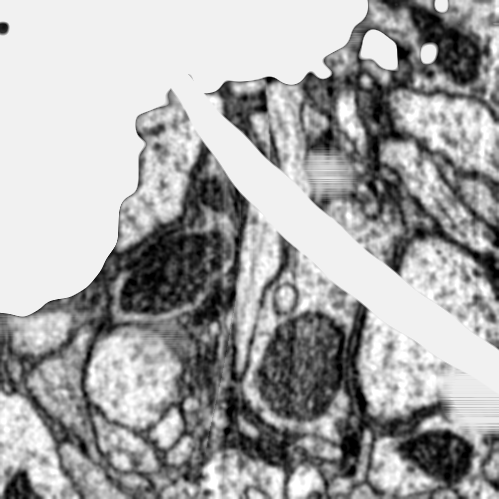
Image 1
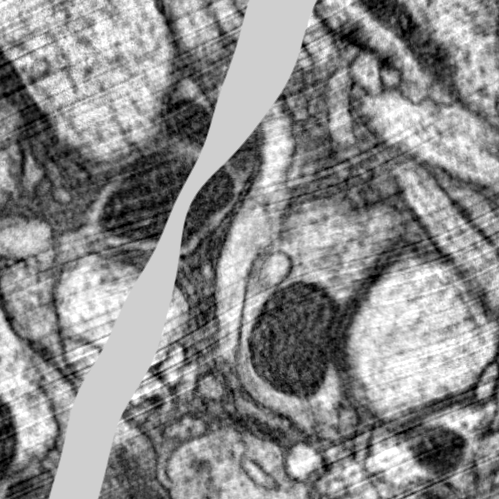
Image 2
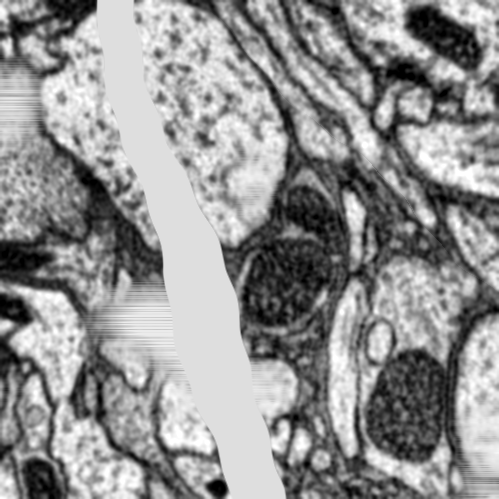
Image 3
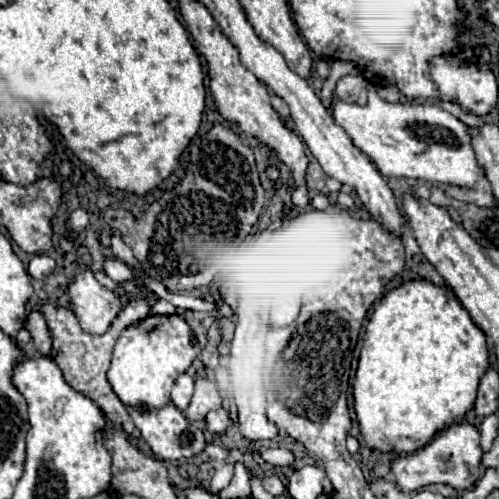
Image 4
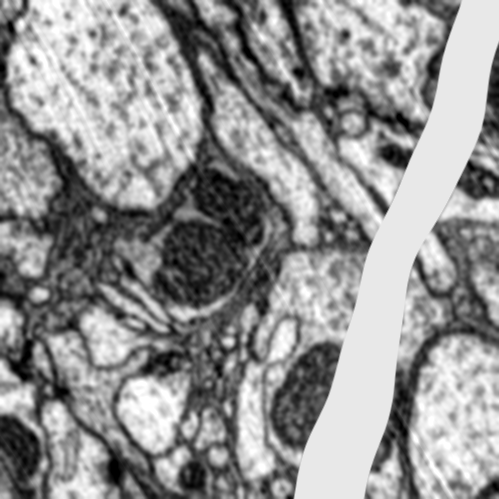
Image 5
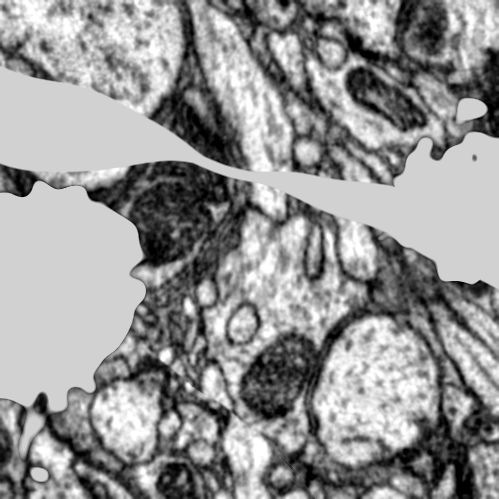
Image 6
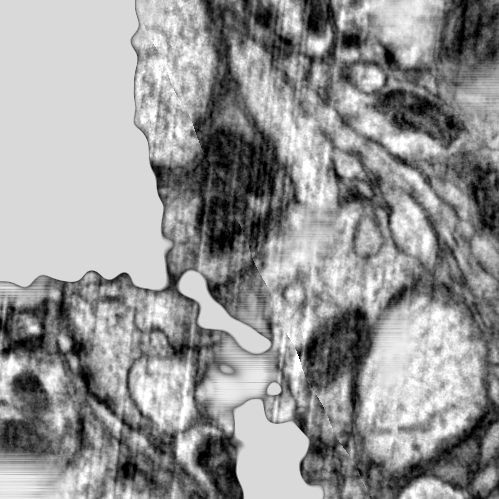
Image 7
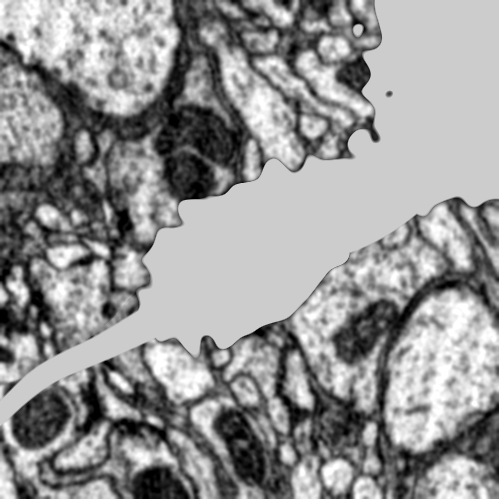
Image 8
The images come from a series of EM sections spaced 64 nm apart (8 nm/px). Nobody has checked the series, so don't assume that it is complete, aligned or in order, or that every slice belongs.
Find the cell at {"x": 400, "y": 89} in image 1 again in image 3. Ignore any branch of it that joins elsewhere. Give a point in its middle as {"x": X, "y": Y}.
{"x": 488, "y": 157}

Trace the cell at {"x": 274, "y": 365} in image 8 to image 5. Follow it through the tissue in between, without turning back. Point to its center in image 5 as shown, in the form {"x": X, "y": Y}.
{"x": 213, "y": 430}

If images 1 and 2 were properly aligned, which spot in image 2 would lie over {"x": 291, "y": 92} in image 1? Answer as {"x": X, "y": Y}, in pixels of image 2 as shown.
{"x": 286, "y": 99}

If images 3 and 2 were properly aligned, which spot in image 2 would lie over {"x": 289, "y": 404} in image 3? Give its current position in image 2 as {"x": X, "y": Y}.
{"x": 181, "y": 329}

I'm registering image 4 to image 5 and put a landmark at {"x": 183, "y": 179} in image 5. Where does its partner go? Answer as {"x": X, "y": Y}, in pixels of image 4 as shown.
{"x": 180, "y": 147}

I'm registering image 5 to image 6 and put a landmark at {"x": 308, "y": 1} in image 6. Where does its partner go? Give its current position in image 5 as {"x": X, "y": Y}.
{"x": 322, "y": 74}

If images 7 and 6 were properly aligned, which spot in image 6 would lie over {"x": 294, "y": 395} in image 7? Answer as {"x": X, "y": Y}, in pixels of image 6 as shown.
{"x": 232, "y": 396}

